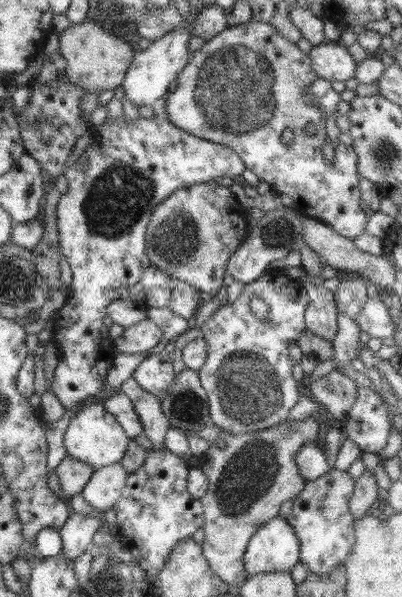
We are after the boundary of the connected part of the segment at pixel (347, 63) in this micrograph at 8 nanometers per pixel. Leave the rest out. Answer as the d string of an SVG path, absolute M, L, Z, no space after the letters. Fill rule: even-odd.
M341 42L313 45L309 58L318 78L332 82L355 77L357 62Z

